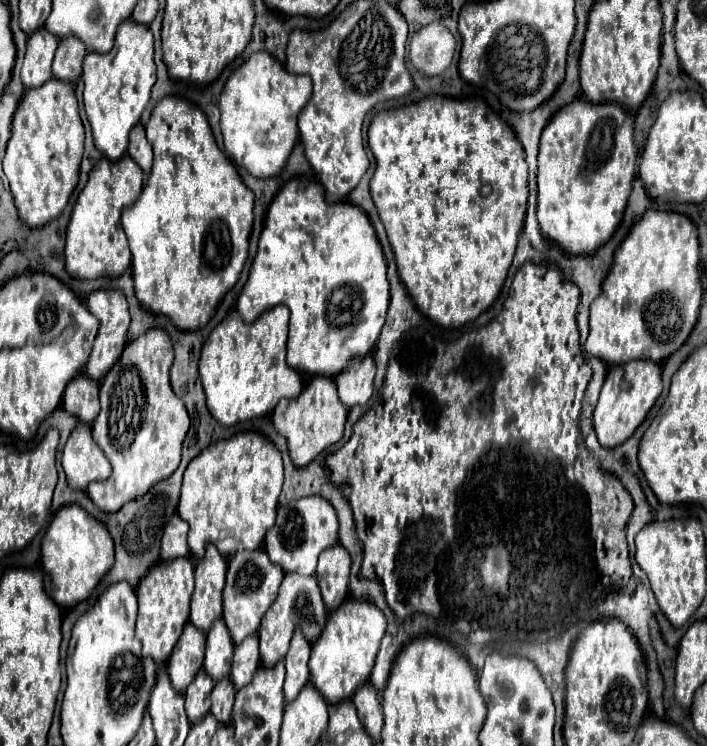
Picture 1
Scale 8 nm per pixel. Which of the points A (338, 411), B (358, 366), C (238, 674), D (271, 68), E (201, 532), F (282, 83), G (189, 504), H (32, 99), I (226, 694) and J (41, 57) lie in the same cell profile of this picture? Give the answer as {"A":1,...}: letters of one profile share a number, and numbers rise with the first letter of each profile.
{"A":1,"B":2,"C":3,"D":4,"E":5,"F":4,"G":5,"H":6,"I":7,"J":8}

